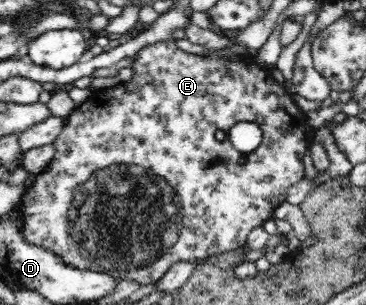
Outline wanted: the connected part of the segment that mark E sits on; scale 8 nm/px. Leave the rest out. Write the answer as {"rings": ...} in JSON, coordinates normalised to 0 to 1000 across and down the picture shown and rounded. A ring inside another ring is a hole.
{"rings":[[[467,128],[456,138],[426,138],[415,148],[402,148],[396,157],[388,157],[369,184],[366,200],[361,203],[361,220],[366,230],[363,249],[333,275],[311,279],[309,285],[292,285],[287,292],[260,295],[251,311],[213,348],[194,374],[180,384],[180,403],[172,416],[172,426],[161,436],[156,459],[145,466],[145,482],[150,489],[150,508],[128,548],[101,570],[96,593],[74,603],[71,633],[63,639],[57,662],[57,725],[60,725],[60,770],[74,797],[85,803],[101,803],[128,823],[139,823],[156,849],[167,849],[172,862],[194,869],[221,885],[246,885],[254,892],[273,892],[276,898],[290,898],[311,915],[325,918],[363,918],[377,925],[380,938],[402,938],[404,931],[418,931],[418,925],[434,918],[473,866],[484,859],[522,859],[544,856],[582,833],[593,833],[607,823],[637,820],[653,813],[653,807],[667,807],[675,797],[675,780],[680,767],[708,741],[719,744],[719,734],[730,721],[743,718],[743,695],[754,679],[762,679],[776,659],[781,659],[784,623],[820,597],[833,577],[836,564],[831,561],[831,502],[836,498],[833,485],[847,479],[855,469],[855,433],[850,413],[839,403],[836,370],[831,370],[817,348],[795,325],[798,311],[781,295],[776,279],[757,272],[757,262],[740,246],[740,239],[713,223],[699,203],[689,203],[683,193],[626,193],[615,184],[549,184],[519,174],[505,174],[495,161],[484,157],[478,148],[478,131]],[[650,400],[697,400],[705,407],[713,423],[713,472],[691,492],[691,502],[653,502],[648,489],[637,479],[637,469],[626,456],[626,423],[634,413],[642,413]]]}

